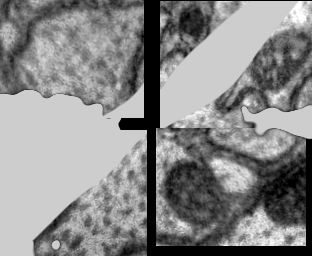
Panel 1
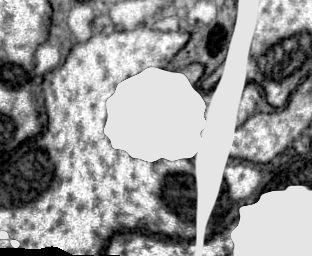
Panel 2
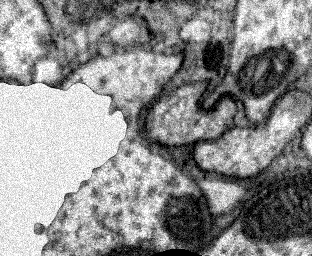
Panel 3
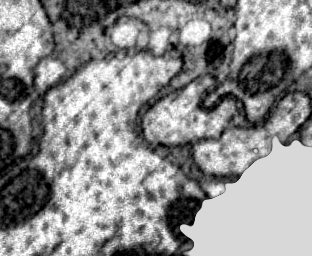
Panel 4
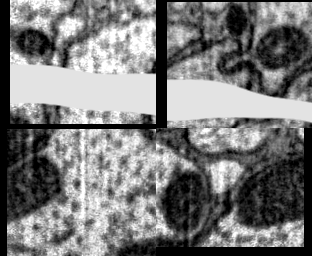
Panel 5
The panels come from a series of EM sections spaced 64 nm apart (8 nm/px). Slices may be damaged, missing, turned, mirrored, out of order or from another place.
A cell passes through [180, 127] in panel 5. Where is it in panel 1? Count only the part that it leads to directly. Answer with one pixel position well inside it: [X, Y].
[197, 119]

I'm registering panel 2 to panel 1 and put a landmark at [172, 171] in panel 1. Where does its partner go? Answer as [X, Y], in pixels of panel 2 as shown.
[160, 172]

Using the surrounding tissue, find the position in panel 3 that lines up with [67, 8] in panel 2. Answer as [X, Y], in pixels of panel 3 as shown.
[65, 24]

